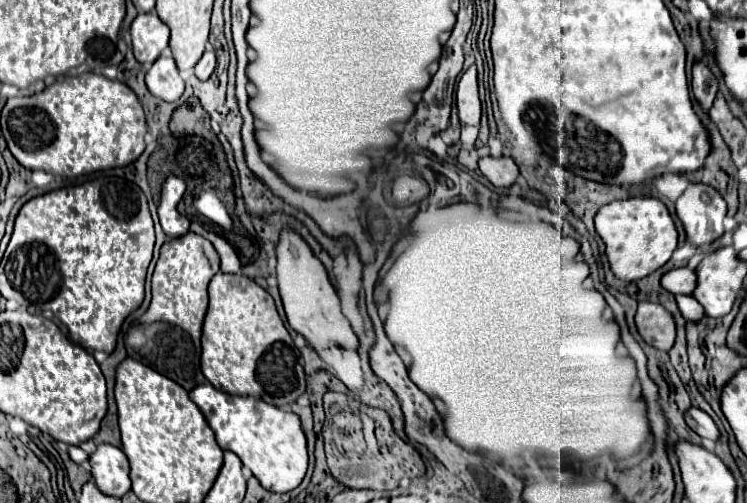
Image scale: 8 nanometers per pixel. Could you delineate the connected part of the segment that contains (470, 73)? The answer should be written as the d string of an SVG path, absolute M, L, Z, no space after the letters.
M472 65L468 71L462 73L458 87L456 87L456 107L460 121L466 125L480 125L482 105L478 97L478 71L476 65Z

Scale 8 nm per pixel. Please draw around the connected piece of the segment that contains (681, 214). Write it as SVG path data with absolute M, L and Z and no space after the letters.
M692 183L676 199L676 215L684 225L688 241L696 253L700 253L724 233L722 221L726 217L726 201L716 189Z

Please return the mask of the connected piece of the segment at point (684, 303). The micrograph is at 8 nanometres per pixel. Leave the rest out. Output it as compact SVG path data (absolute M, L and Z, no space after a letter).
M676 295L680 313L686 321L702 321L706 317L702 305L692 297L692 295Z

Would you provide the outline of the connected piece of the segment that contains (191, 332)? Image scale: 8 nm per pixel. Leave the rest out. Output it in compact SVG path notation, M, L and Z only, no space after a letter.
M188 231L178 239L168 239L160 249L160 259L152 275L152 303L140 317L146 345L138 359L162 375L168 375L186 391L206 383L200 373L200 333L208 309L208 283L220 271L220 259L214 245Z

